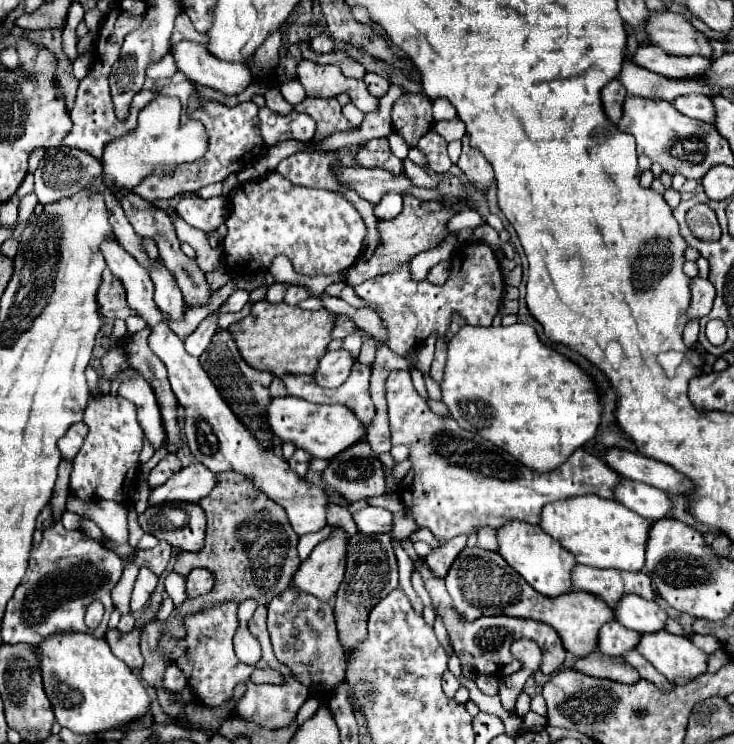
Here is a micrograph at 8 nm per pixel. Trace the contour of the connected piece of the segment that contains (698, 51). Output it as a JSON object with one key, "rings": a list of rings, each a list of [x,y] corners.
{"rings":[[[651,13],[645,29],[653,45],[663,47],[673,55],[701,55],[707,59],[712,58],[713,47],[709,39],[701,31],[697,31],[681,13]]]}

